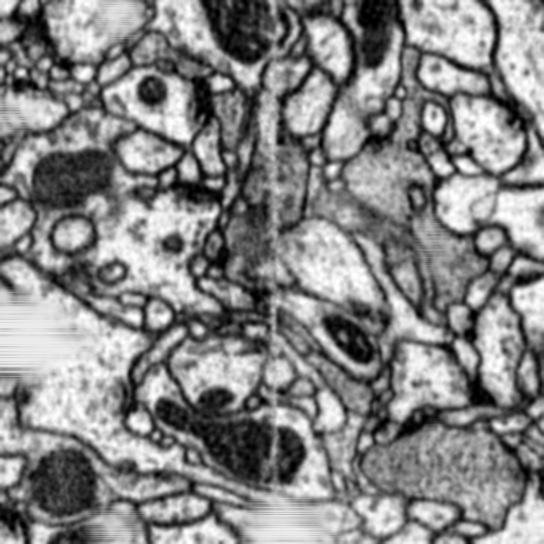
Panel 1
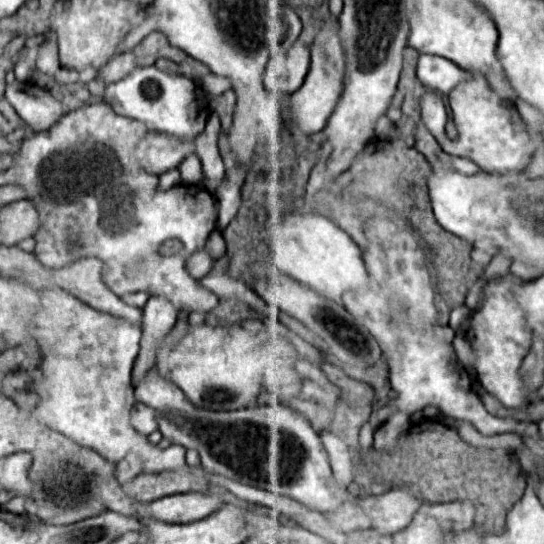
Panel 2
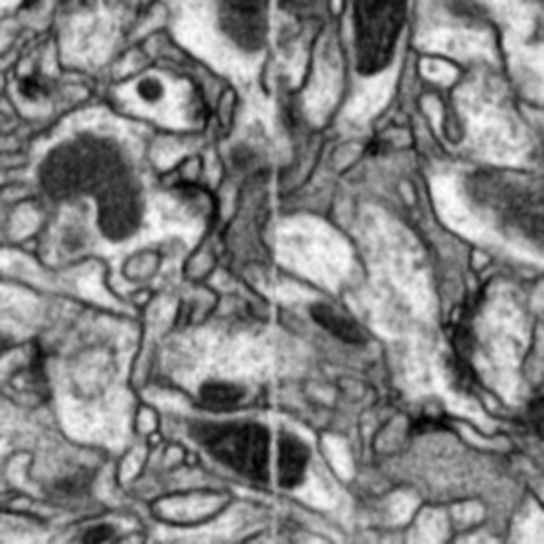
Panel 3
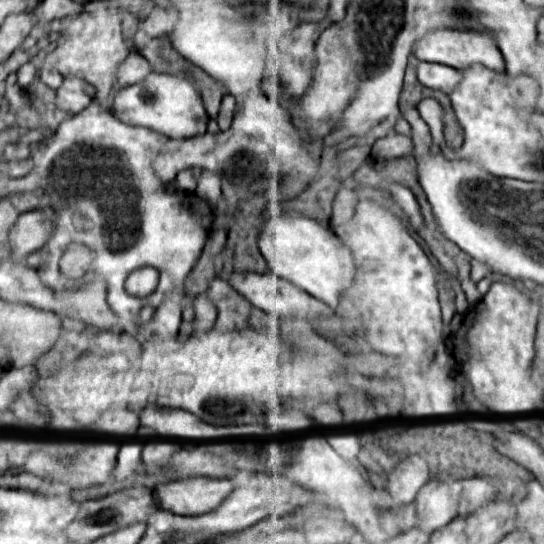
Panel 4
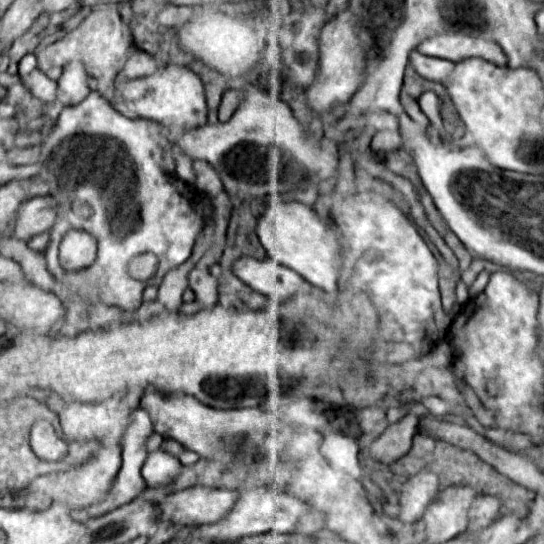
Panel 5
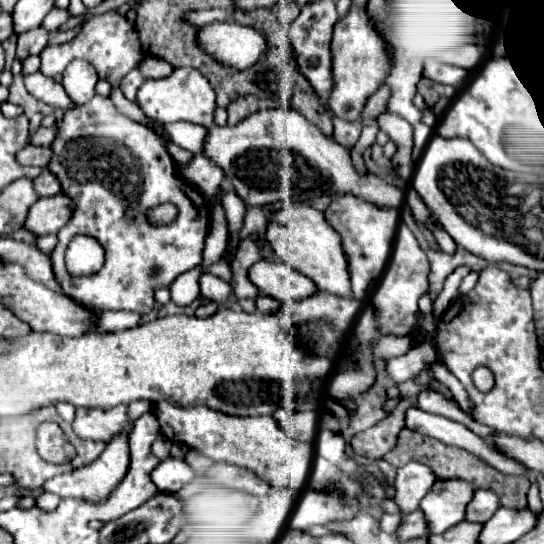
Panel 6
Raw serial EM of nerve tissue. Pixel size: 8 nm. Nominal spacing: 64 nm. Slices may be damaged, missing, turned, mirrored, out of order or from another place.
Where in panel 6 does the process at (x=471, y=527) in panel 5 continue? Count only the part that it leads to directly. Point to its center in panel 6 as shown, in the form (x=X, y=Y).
(x=483, y=506)

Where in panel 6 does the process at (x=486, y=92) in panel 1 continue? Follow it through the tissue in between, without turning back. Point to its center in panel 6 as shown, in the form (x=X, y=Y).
(x=438, y=72)

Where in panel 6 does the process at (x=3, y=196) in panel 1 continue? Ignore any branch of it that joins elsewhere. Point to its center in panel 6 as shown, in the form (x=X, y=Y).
(x=46, y=186)

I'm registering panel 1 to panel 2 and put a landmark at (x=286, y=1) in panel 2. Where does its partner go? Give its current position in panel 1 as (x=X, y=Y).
(x=286, y=1)

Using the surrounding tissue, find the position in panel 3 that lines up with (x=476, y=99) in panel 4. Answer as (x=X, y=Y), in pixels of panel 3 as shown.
(x=476, y=92)

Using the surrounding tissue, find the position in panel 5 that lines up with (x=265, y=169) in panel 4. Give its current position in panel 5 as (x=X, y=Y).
(x=265, y=161)

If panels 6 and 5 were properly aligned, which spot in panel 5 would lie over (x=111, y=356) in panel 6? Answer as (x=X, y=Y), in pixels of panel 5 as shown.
(x=102, y=352)

